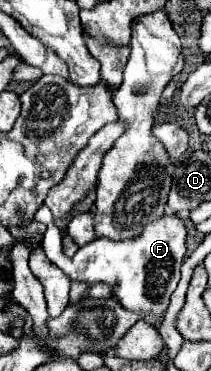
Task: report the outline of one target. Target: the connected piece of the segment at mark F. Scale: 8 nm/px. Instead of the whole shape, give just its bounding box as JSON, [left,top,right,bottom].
[34,204,186,316]

